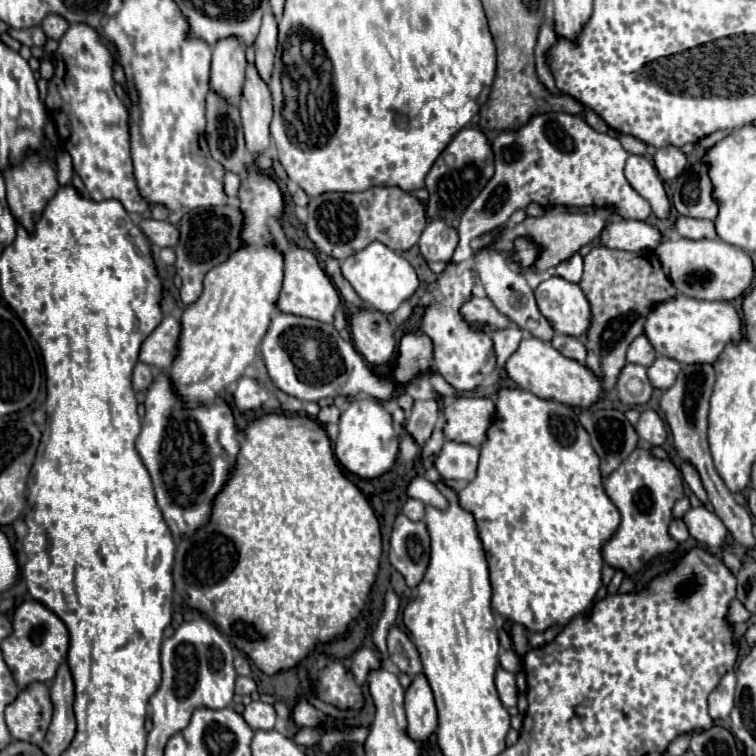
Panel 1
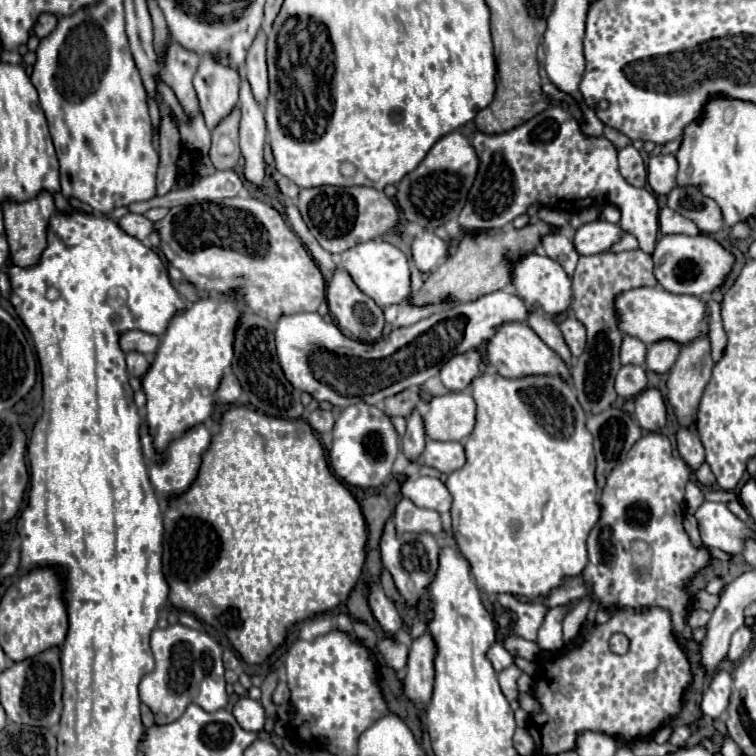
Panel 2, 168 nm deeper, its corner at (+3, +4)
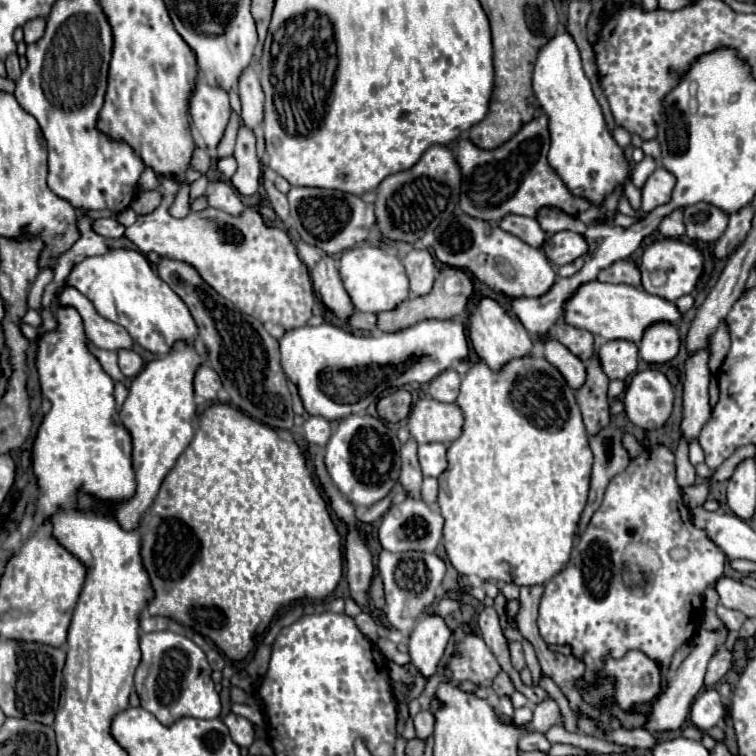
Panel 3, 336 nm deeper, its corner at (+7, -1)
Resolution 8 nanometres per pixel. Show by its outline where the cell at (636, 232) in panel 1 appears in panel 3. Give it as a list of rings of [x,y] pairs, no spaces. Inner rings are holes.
[[[560,231],[552,237],[548,237],[548,241],[544,245],[544,253],[554,265],[560,267],[566,263],[574,263],[578,257],[586,255],[588,243],[586,243],[584,235],[580,235],[580,233]]]

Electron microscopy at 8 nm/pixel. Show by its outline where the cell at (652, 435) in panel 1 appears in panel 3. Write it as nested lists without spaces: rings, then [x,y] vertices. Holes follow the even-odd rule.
[[[656,369],[636,373],[626,387],[624,405],[628,419],[644,431],[660,429],[672,413],[672,385]]]

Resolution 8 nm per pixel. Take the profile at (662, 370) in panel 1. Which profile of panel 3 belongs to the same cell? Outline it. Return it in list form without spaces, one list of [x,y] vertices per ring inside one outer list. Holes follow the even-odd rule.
[[[654,323],[644,333],[644,339],[640,343],[640,357],[650,363],[668,363],[678,355],[680,349],[680,335],[676,327],[670,323]]]

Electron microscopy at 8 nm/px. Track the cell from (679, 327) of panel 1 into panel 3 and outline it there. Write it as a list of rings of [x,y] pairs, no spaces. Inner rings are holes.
[[[590,281],[582,285],[568,301],[566,301],[566,313],[564,319],[580,329],[590,331],[592,335],[610,341],[610,339],[624,339],[632,343],[640,343],[644,331],[654,323],[672,323],[678,325],[682,319],[682,313],[674,303],[668,303],[666,299],[660,299],[658,295],[648,295],[644,289],[630,287],[630,285],[612,285],[612,283],[600,283]]]

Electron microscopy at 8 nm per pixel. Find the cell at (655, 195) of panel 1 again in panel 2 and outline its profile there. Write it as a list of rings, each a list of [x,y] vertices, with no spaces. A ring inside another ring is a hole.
[[[626,146],[624,150],[618,152],[618,166],[620,174],[638,188],[646,186],[646,166],[640,156],[640,152],[634,146]]]

